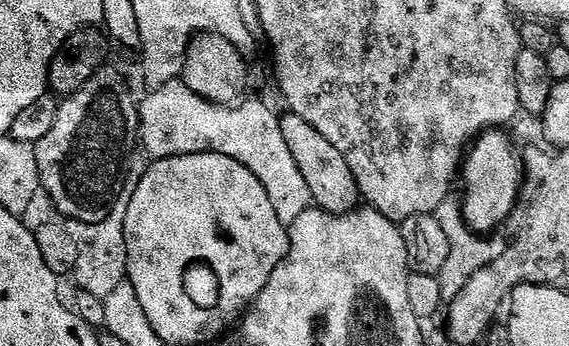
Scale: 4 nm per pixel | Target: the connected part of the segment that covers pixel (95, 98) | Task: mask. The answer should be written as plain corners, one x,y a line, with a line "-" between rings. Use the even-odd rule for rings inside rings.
110,65
104,66
93,77
89,77
89,81
85,81
85,85
81,85
81,89
77,89
77,93
66,96
59,104
59,112
57,113
57,121
53,121
53,129
49,129
49,133
45,133
45,137
41,137
41,141
34,144
35,156
37,157
37,169
39,170
39,181
42,190
47,191
49,198
55,202
55,207
64,215
64,220
70,221
76,219
82,223
100,223
105,221
105,217
109,217
109,213
114,209
115,203
119,200
120,195
124,194
123,178
127,175
127,158
134,151
137,151
137,136
131,132
131,114
137,110
137,99
127,92
127,87
123,84
123,75
119,71
114,71

